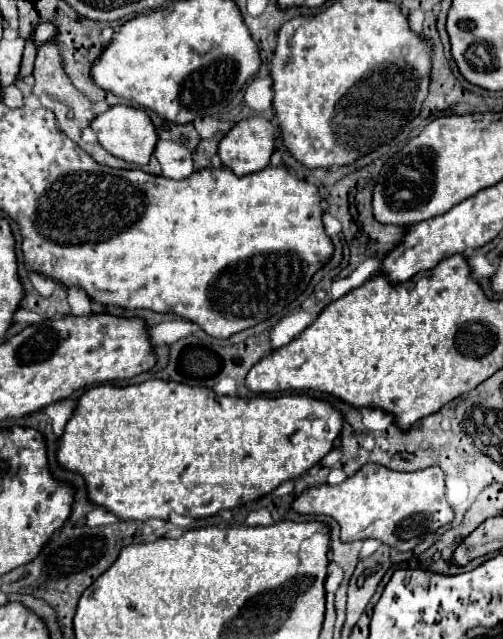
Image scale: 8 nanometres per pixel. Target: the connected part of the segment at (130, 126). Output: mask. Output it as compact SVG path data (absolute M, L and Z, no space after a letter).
M130 105L110 107L106 113L98 115L92 121L92 129L98 135L100 145L108 153L112 153L114 157L120 157L128 163L134 163L134 165L148 165L148 161L156 149L156 143L158 143L158 131L156 131L152 119L148 117L148 113L142 109L130 107Z

